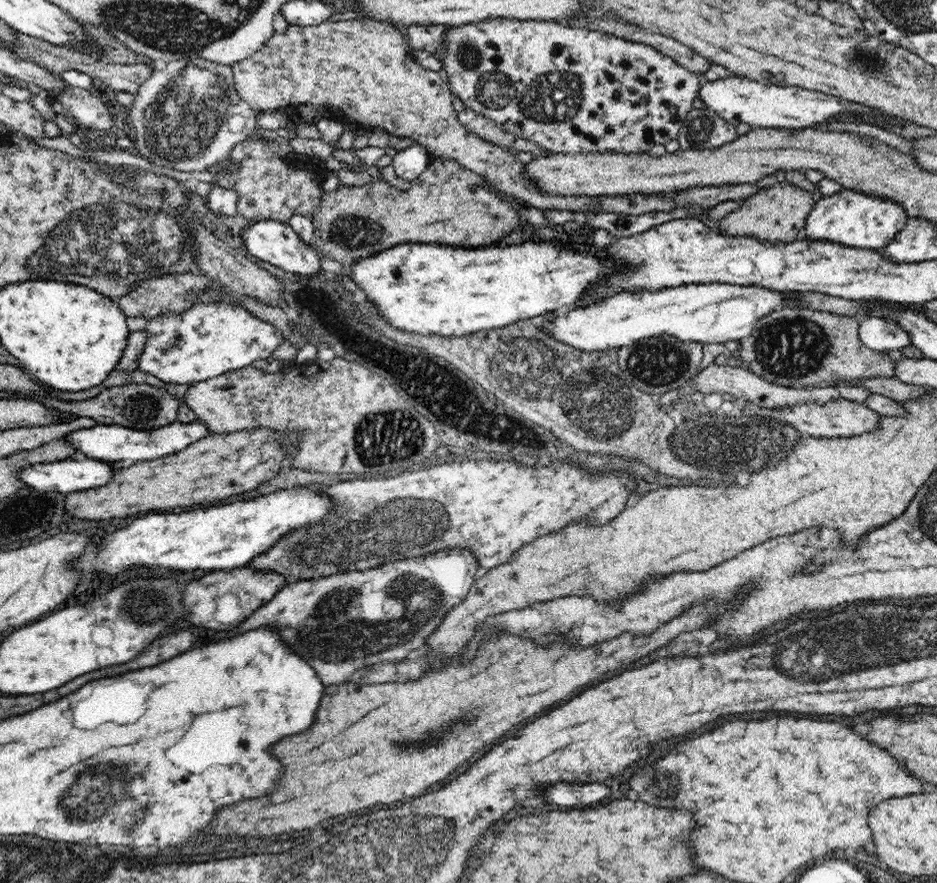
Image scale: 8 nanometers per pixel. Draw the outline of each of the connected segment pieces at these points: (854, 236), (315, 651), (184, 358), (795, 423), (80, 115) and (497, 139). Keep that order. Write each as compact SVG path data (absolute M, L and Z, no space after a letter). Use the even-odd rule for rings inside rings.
M843 188L830 196L817 196L814 209L804 224L805 238L882 250L904 228L908 217L904 208L894 200Z
M454 547L419 557L395 560L365 571L351 570L316 580L289 582L240 626L222 634L214 634L214 638L231 637L256 630L260 626L280 628L282 639L288 642L290 648L294 648L294 653L298 652L308 664L312 664L324 684L342 682L348 680L356 668L378 664L384 660L402 660L410 650L423 646L423 642L432 632L436 632L440 620L454 608L454 604L460 604L466 598L476 572L478 560L474 558L474 554Z
M200 301L194 303L183 313L164 313L156 319L150 319L144 329L147 334L146 346L140 354L138 369L156 376L165 383L187 384L201 383L203 380L223 375L226 372L240 370L254 364L256 360L266 360L272 352L284 342L282 331L274 325L260 320L246 309L228 302Z
M832 399L824 404L805 402L794 406L773 409L762 408L747 401L745 412L735 412L734 414L737 416L748 414L761 416L762 418L771 418L771 420L775 420L776 422L782 422L785 425L794 427L794 429L803 436L812 436L823 439L858 436L880 428L880 414L875 410L868 408L865 403L858 403L855 400L850 399Z
M66 85L55 99L66 108L69 116L76 120L79 129L106 132L112 128L113 121L106 101L86 89Z
M468 107L458 111L458 119L460 119L460 123L462 123L468 131L472 131L472 133L483 140L488 140L503 148L510 148L510 143L513 141L514 136L510 135L508 130L496 124L492 119L476 113L474 109Z

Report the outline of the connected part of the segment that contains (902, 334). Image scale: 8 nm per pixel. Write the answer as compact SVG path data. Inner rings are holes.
M868 316L860 319L860 340L870 349L878 352L902 350L911 344L910 335L890 318Z

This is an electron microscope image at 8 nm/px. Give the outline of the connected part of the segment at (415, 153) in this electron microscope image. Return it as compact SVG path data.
M414 144L405 150L398 151L392 165L398 178L411 181L422 175L422 172L431 164L431 158L426 147Z

